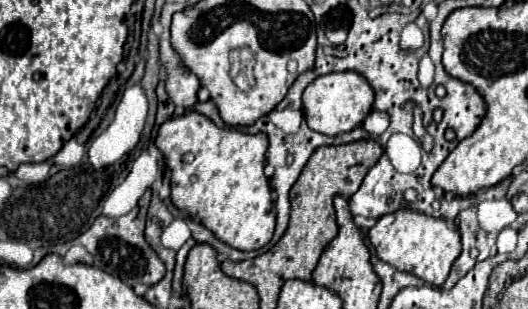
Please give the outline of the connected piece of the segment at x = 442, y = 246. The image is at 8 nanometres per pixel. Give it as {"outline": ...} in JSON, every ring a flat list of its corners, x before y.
{"outline":[[400,207,398,213,388,213,386,217,380,217,370,229,368,237,382,261,394,265,396,269,414,273,416,277,432,285,442,285,446,281,450,267,460,253,458,229,452,221,420,211,410,211,406,207]]}

